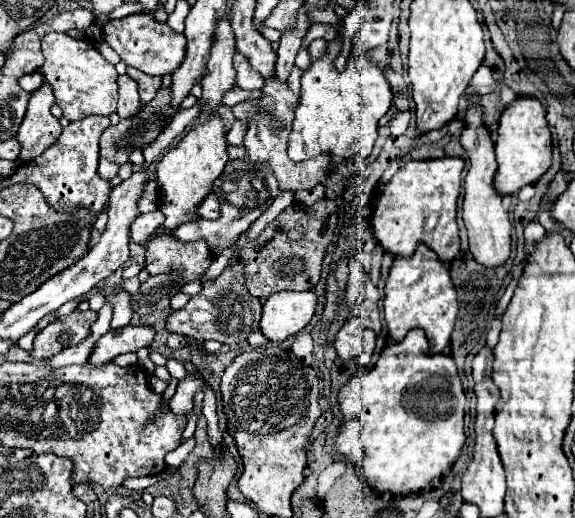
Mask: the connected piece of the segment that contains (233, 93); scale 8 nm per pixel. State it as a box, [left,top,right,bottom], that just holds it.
[223,86,263,107]

